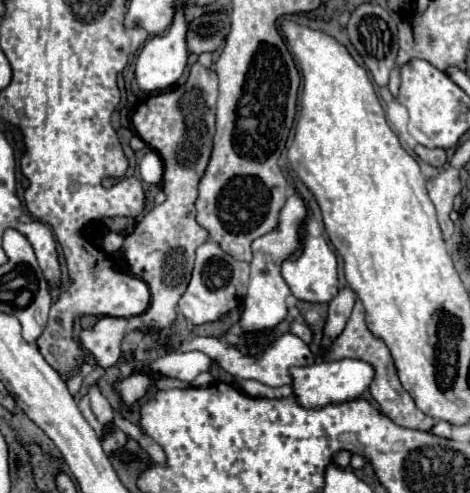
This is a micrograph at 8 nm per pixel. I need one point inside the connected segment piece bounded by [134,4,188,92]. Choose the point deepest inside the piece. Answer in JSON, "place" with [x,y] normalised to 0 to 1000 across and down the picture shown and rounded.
{"place":[343,126]}

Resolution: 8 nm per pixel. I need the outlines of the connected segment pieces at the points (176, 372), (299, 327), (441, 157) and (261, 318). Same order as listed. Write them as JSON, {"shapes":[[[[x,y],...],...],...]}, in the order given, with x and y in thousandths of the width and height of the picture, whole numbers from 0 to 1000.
{"shapes":[[[[357,714],[332,726],[319,746],[345,763],[409,775],[421,759],[447,751],[451,730],[434,714]]],[[[626,649],[626,653],[617,657],[617,673],[630,677],[634,686],[643,686],[651,698],[664,690],[664,673],[660,673],[660,665],[655,665],[647,653],[630,653],[630,649]]],[[[885,296],[881,300],[881,308],[885,308],[885,316],[894,316],[902,329],[911,329],[911,333],[919,333],[919,337],[928,337],[928,341],[945,341],[949,337],[949,329],[953,329],[953,320],[949,320],[949,304],[940,304],[940,300],[906,300],[906,296]]],[[[621,394],[596,430],[591,458],[579,471],[536,491],[540,523],[532,531],[532,576],[528,576],[528,596],[519,604],[519,633],[511,645],[511,661],[519,673],[566,673],[566,669],[579,669],[596,649],[604,649],[609,604],[617,600],[617,584],[596,556],[596,540],[638,499],[638,458],[651,434],[655,434],[655,422],[647,406],[634,394]]]]}

